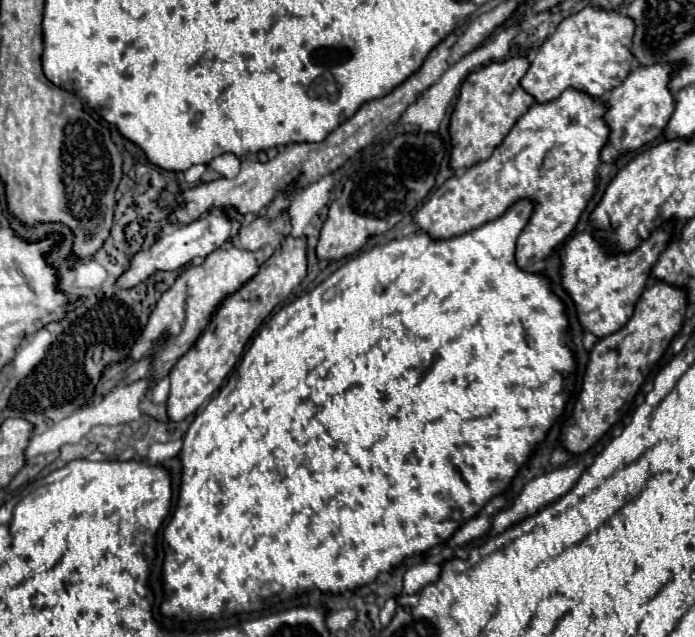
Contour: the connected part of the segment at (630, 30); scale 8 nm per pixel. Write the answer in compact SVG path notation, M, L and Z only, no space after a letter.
M586 6L564 18L556 32L544 40L522 78L522 88L532 94L536 102L554 100L570 86L602 98L612 88L620 86L636 64L632 54L634 32L636 24L628 14L604 10L600 6Z

